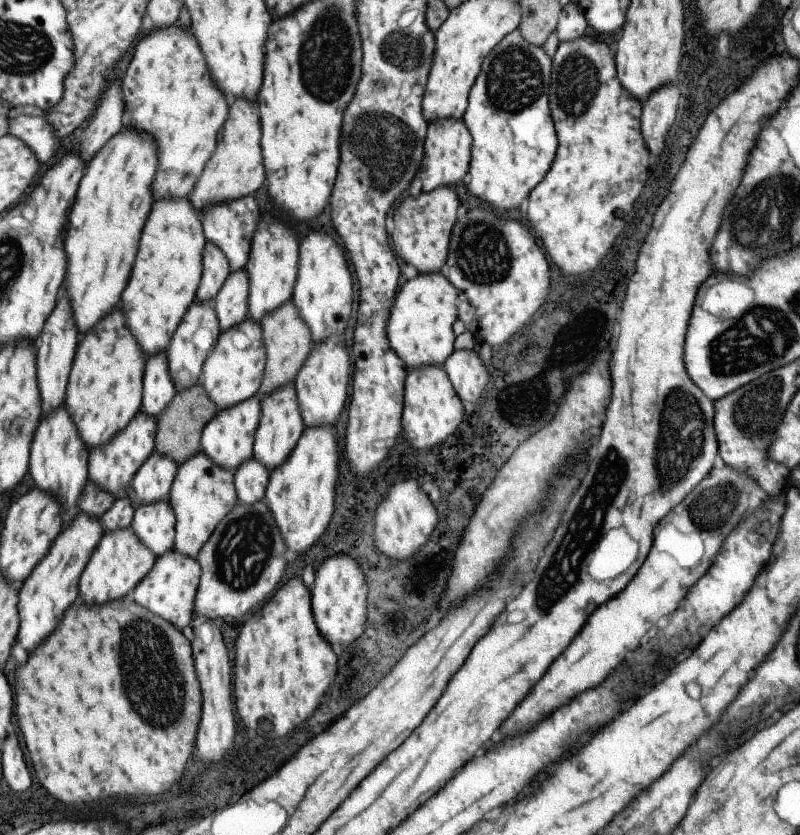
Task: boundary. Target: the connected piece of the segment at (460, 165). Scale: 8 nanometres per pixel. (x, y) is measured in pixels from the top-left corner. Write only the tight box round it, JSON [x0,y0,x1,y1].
[416,120,471,192]

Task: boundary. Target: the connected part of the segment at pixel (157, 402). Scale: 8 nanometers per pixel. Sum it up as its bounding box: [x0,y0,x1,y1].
[141,352,177,417]

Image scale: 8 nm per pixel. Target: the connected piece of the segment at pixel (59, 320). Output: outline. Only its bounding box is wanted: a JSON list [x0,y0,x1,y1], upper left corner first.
[35,290,77,415]

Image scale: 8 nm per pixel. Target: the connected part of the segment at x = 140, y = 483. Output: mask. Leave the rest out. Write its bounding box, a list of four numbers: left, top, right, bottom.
[130,452,177,504]

